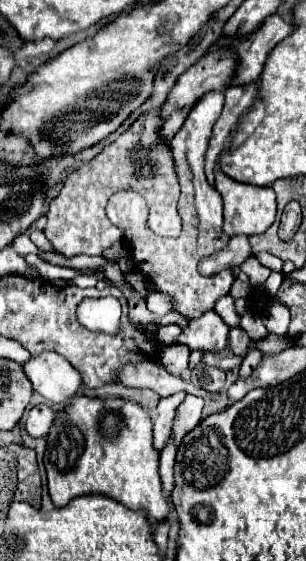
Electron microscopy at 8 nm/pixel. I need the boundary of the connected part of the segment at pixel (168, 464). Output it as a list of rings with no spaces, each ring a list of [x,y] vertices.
[[[170,438],[162,452],[162,458],[160,458],[160,480],[162,480],[162,490],[168,500],[172,494],[172,488],[174,488],[174,458],[176,458],[176,448]]]

